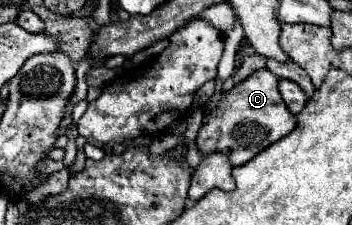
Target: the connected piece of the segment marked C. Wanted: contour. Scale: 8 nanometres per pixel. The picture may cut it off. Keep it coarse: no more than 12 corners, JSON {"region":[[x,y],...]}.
{"region":[[257,69],[209,111],[201,153],[243,165],[291,133],[279,79]]}

